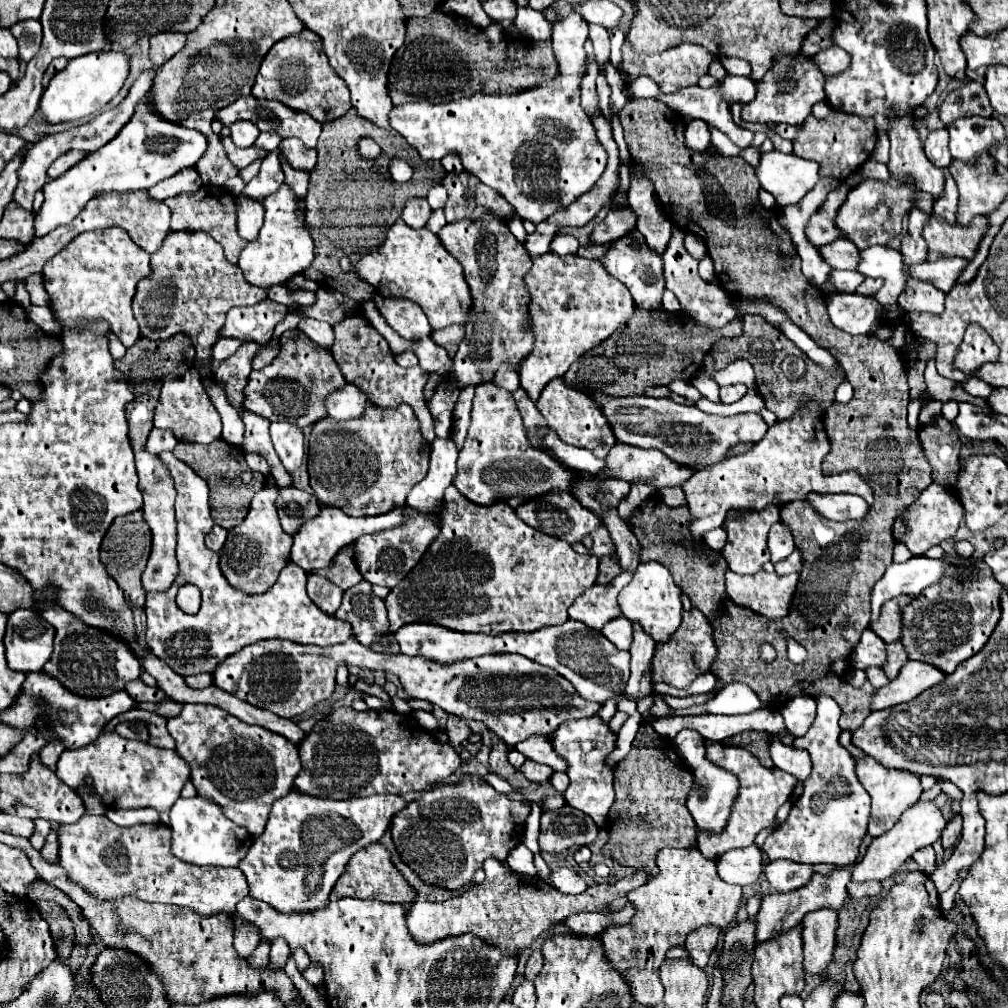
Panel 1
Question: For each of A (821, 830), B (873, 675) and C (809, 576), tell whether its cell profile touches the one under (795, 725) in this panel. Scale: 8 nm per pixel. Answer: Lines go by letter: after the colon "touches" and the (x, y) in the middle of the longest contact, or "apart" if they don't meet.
A: touches (812, 722)
B: apart
C: touches (796, 696)

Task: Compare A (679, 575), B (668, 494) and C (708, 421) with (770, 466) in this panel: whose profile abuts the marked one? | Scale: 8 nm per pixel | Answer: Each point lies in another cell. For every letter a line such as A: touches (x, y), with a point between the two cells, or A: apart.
A: touches (690, 534)
B: touches (684, 495)
C: touches (712, 464)

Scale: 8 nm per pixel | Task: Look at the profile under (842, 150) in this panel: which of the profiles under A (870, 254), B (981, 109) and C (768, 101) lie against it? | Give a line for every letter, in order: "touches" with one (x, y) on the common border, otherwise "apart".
A: apart
B: apart
C: touches (803, 119)

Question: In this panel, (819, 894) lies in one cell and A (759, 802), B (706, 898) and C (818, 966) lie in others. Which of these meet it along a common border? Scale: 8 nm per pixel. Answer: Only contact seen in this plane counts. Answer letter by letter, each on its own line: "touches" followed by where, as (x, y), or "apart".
A: apart
B: apart
C: touches (816, 910)

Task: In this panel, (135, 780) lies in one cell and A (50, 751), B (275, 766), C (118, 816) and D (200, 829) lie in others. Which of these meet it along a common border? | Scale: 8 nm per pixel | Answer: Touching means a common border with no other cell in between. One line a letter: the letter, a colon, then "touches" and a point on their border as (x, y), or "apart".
A: touches (58, 758)
B: touches (185, 762)
C: touches (135, 808)
D: touches (173, 803)

